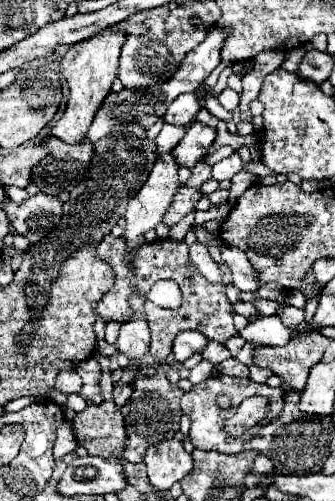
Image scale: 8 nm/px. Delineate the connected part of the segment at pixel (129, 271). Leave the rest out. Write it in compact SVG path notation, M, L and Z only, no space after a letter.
M108 234L96 246L96 258L108 262L112 266L114 278L116 278L112 290L108 290L102 296L102 300L94 306L96 318L104 318L106 322L116 320L120 324L126 322L128 320L128 312L132 312L132 308L130 308L132 292L138 292L140 296L146 296L154 282L158 282L160 278L170 278L182 290L182 304L180 304L180 308L164 310L164 308L160 308L160 306L156 306L156 304L148 302L148 300L144 304L144 308L146 308L146 322L148 322L148 326L152 330L150 354L156 360L164 360L170 354L174 338L180 332L184 332L184 330L198 330L208 340L216 340L216 342L222 342L222 344L236 334L234 320L232 320L234 318L234 310L232 310L230 300L226 298L226 288L232 286L232 272L230 272L228 264L222 260L220 244L216 240L212 244L212 258L220 260L220 266L224 268L224 282L220 282L220 284L210 284L198 272L198 268L188 258L188 244L184 240L172 240L172 238L154 240L150 244L138 246L136 250L128 250L128 246L124 242L126 242L124 236L116 238L116 236Z

